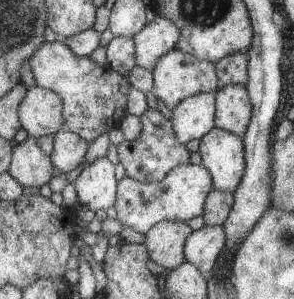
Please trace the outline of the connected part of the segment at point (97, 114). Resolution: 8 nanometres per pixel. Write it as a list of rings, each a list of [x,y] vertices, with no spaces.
[[[58,40],[42,43],[29,61],[36,85],[55,91],[64,100],[64,130],[82,136],[92,143],[104,133],[120,128],[120,121],[126,113],[126,95],[131,89],[128,75],[122,77],[117,71],[104,69],[89,56],[78,56],[68,44]]]

